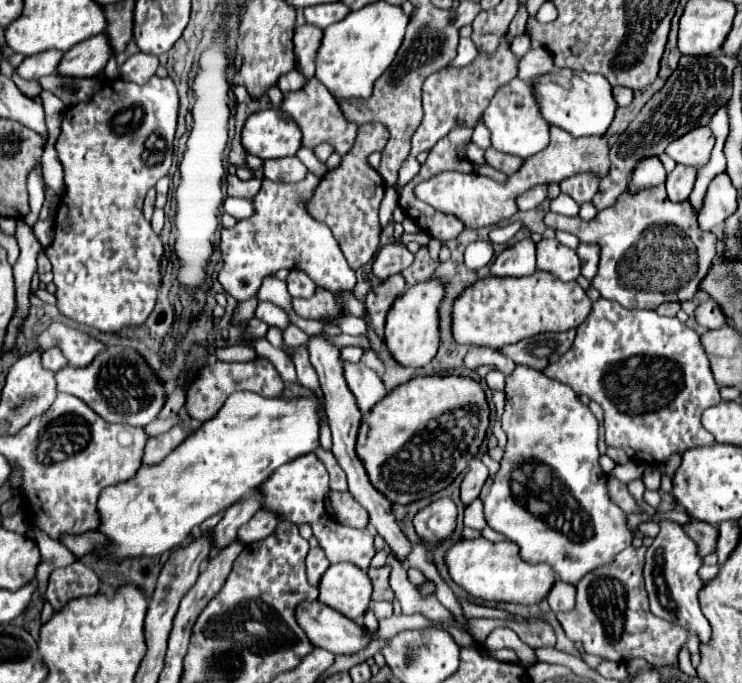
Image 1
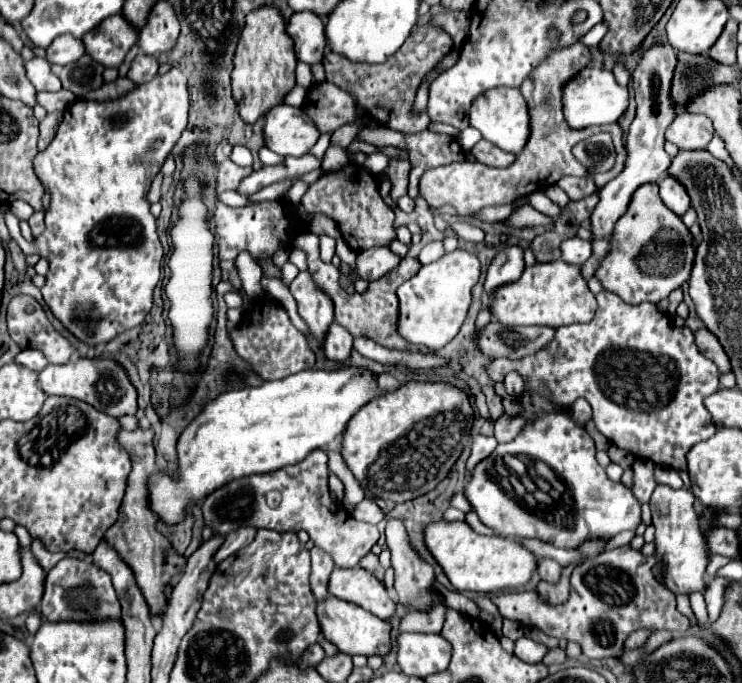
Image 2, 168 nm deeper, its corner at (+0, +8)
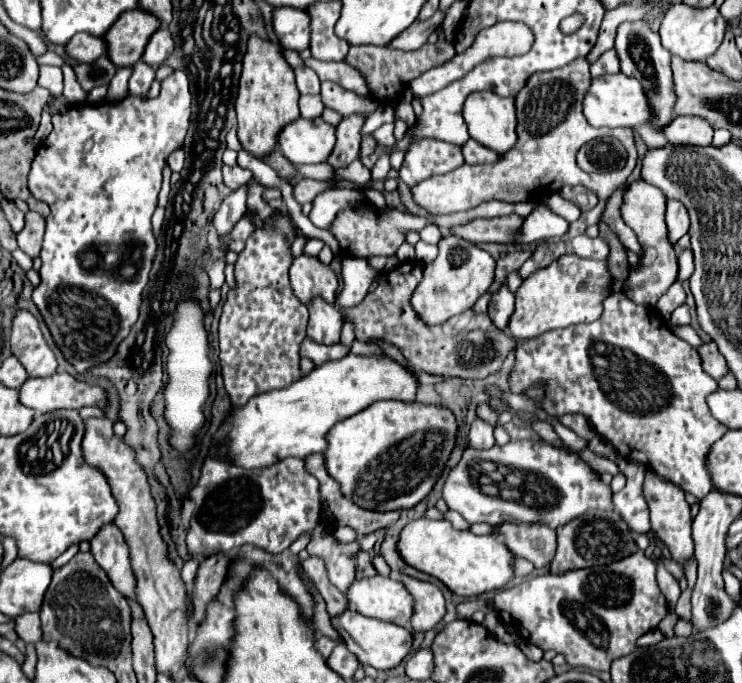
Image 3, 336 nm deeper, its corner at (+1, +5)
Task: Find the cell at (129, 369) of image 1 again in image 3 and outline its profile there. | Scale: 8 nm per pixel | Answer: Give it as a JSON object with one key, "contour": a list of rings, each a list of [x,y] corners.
{"contour":[[[56,372],[46,378],[28,378],[20,388],[20,402],[36,412],[82,406],[106,408],[108,394],[98,384],[76,380],[68,372]]]}

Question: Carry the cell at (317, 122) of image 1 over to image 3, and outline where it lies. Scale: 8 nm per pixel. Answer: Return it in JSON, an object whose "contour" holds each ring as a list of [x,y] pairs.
{"contour":[[[422,138],[408,148],[404,164],[400,168],[400,180],[412,188],[434,174],[446,174],[462,164],[464,156],[460,146],[442,140]]]}

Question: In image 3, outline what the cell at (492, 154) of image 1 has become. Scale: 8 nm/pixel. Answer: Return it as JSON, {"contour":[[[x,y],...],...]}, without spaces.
{"contour":[[[472,138],[462,146],[462,154],[468,164],[494,164],[496,160],[500,160],[498,152],[492,152],[490,148],[478,144]]]}

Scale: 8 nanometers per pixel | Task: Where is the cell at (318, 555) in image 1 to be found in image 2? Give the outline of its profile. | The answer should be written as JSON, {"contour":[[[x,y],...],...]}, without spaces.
{"contour":[[[313,547],[311,549],[311,591],[317,597],[317,601],[323,601],[329,597],[327,585],[329,585],[331,571],[333,571],[333,561],[329,561],[329,555]]]}

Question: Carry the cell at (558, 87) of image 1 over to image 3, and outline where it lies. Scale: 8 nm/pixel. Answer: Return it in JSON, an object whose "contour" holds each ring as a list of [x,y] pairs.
{"contour":[[[608,74],[608,76],[598,76],[592,78],[592,84],[588,88],[588,96],[584,96],[584,116],[588,124],[596,128],[620,128],[620,126],[640,126],[644,122],[650,122],[652,112],[648,108],[644,90],[638,80],[620,74]]]}

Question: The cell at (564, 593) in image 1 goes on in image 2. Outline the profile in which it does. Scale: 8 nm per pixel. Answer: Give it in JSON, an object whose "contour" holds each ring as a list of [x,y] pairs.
{"contour":[[[537,559],[537,573],[541,579],[555,583],[561,577],[561,565],[555,559]]]}

